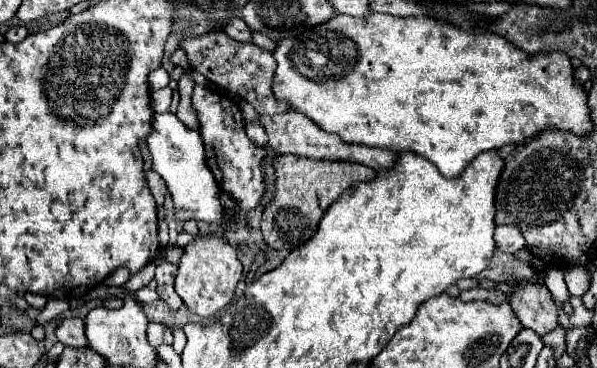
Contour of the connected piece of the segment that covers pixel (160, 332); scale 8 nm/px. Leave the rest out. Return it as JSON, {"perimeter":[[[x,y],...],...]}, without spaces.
{"perimeter":[[[150,325],[148,327],[148,341],[152,343],[152,347],[158,347],[160,343],[172,345],[172,341],[170,341],[170,327],[166,327],[166,325]]]}

